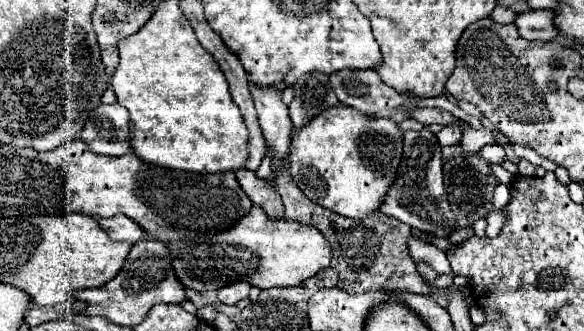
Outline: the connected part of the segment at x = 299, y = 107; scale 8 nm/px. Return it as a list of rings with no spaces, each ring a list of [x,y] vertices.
[[[314,71],[302,75],[292,89],[294,89],[294,101],[290,103],[290,119],[294,127],[302,127],[310,119],[314,119],[320,111],[338,105],[338,99],[330,87],[326,73]]]

